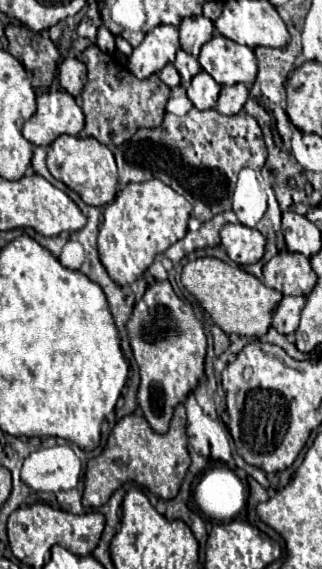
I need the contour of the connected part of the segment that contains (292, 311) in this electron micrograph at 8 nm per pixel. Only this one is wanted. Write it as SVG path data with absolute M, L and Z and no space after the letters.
M284 296L282 302L278 304L278 308L274 310L274 318L272 318L272 326L280 332L280 334L294 334L300 322L300 312L304 308L306 298L304 296Z

